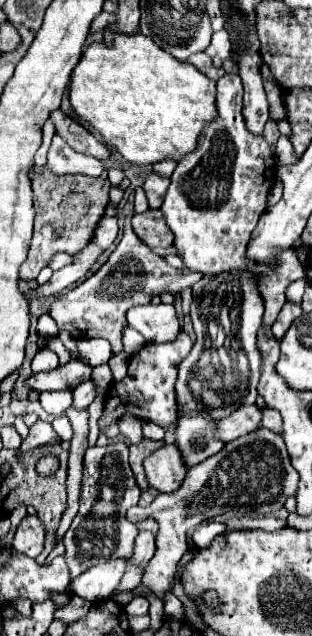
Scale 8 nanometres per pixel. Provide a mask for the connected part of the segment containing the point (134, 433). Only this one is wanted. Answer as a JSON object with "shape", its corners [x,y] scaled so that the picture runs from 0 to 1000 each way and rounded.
{"shape":[[[391,654],[378,660],[378,670],[385,670],[385,679],[417,692],[417,695],[442,695],[455,692],[455,664],[429,654]]]}

